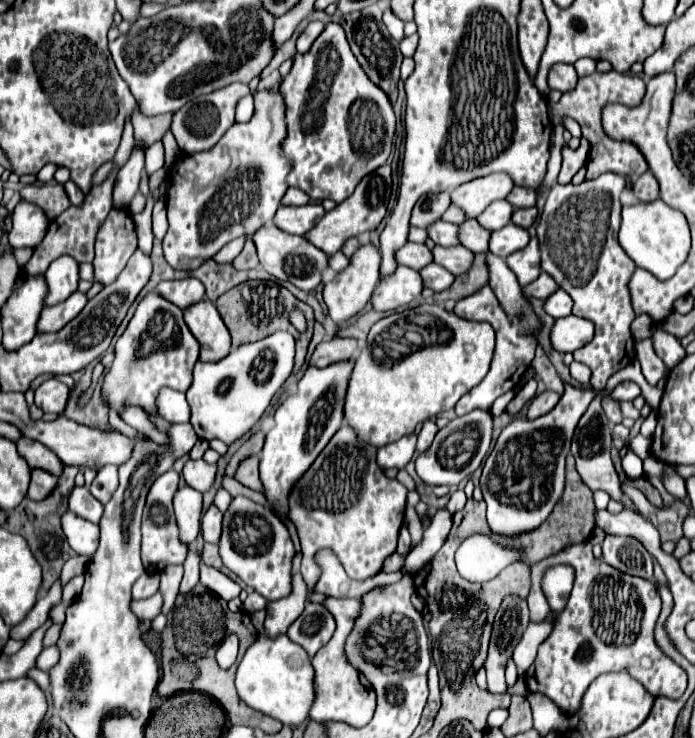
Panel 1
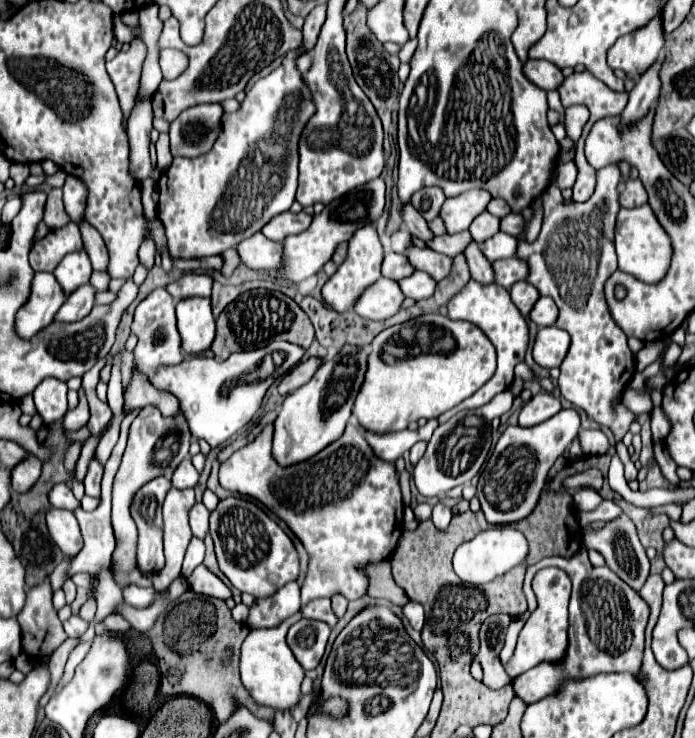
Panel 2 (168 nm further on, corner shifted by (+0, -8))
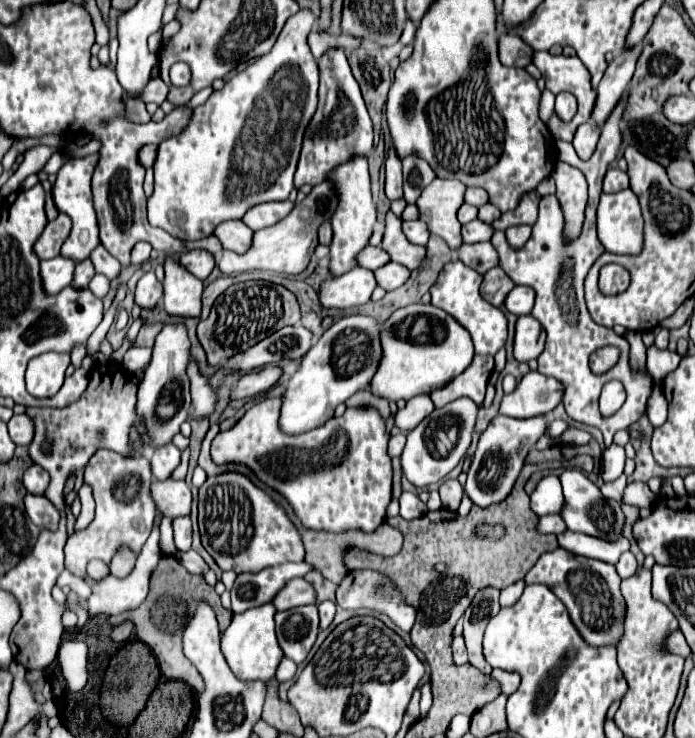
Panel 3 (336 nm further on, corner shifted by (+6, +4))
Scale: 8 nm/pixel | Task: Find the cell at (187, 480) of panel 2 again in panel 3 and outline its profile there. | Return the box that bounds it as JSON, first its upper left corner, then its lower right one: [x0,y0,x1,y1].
[151,444,181,480]

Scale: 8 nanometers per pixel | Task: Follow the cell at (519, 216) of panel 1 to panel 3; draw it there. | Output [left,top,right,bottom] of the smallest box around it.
[477,204,501,224]

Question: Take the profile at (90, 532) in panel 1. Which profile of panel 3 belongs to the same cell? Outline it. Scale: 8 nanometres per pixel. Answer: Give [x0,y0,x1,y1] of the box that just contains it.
[23,494,57,530]

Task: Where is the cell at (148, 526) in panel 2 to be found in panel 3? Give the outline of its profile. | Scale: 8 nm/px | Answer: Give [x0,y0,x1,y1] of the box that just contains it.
[65,448,155,576]

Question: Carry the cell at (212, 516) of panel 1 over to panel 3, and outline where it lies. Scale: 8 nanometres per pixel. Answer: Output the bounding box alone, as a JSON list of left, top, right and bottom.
[151,480,191,518]

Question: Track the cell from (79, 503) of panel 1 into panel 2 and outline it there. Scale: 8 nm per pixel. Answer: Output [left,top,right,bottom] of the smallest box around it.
[49,484,81,512]

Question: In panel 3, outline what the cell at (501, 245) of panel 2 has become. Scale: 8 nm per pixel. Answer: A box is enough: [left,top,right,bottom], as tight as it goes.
[461,220,493,244]

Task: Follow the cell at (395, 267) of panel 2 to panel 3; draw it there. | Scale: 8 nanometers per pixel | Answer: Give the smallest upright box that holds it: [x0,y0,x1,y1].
[357,246,389,270]

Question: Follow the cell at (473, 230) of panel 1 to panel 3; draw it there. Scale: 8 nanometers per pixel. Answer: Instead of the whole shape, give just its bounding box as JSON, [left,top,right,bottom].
[403,220,429,244]

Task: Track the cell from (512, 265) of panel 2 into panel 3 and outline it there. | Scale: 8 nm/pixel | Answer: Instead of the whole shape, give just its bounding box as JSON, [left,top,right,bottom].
[455,242,497,274]

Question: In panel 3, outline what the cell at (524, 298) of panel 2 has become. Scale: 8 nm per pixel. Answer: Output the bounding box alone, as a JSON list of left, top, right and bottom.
[481,268,513,308]

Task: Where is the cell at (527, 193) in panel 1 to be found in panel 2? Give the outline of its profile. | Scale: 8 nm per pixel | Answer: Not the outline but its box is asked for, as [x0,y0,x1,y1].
[487,198,511,218]

